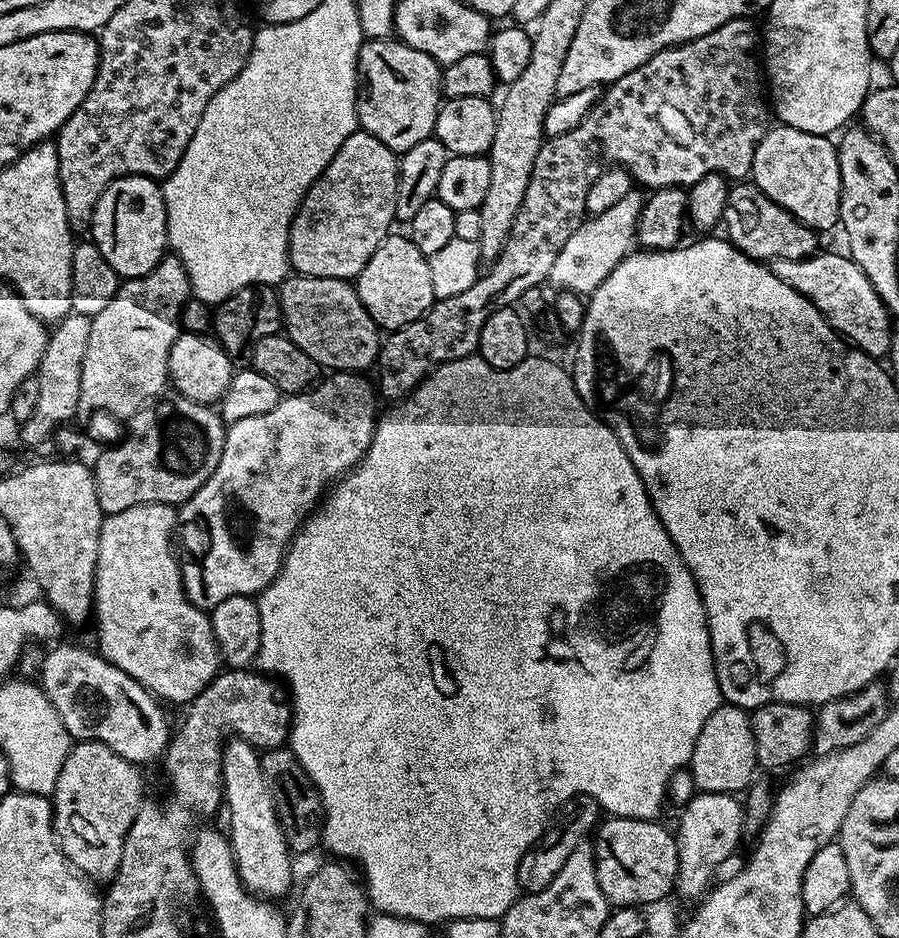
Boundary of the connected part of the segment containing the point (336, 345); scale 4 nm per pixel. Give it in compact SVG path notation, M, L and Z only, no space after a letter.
M292 274L279 285L278 295L283 331L288 339L306 350L306 354L310 354L310 358L314 358L317 364L328 370L363 373L368 370L364 368L370 367L371 364L373 367L379 361L382 329L349 281Z

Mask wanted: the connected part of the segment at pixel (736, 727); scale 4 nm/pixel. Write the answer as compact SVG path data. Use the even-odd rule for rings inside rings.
M721 703L720 707L714 710L714 714L706 718L706 726L702 726L694 742L690 761L693 785L701 792L738 794L750 786L757 766L749 713L735 704Z

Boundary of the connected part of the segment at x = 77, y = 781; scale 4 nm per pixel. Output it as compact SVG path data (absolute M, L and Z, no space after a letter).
M97 740L73 743L72 749L68 751L66 762L62 762L62 774L58 774L56 790L50 797L52 826L56 830L56 839L69 864L77 872L93 881L111 881L122 862L126 834L130 830L134 818L140 813L140 807L146 803L144 780L140 777L140 772L141 769L137 765L114 754L114 750L110 750L110 746L99 744Z

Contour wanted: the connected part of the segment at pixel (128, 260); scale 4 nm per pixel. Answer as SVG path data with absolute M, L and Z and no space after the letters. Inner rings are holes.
M123 176L110 182L110 186L106 186L106 190L102 190L96 203L90 225L91 232L91 243L96 244L98 250L102 250L106 262L110 262L110 266L114 266L114 270L122 278L150 274L150 270L154 270L154 266L158 266L158 262L164 259L168 248L163 187L150 176Z

